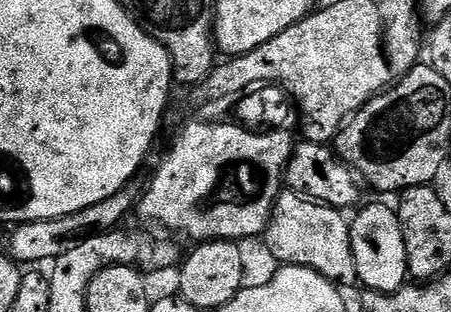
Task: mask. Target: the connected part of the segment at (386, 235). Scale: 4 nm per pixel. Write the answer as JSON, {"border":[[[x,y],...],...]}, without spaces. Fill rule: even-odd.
{"border":[[[370,203],[364,207],[350,223],[352,257],[356,261],[358,283],[367,291],[379,291],[390,295],[408,283],[404,233],[400,229],[398,212],[393,206],[385,207],[382,203]]]}

